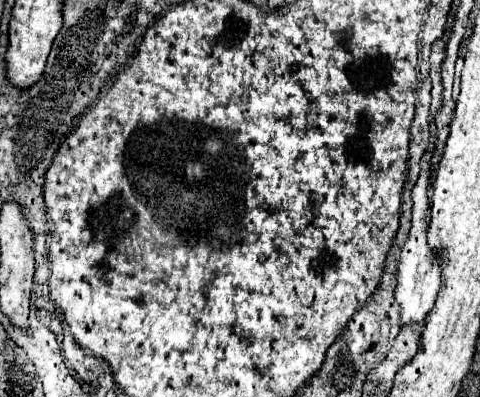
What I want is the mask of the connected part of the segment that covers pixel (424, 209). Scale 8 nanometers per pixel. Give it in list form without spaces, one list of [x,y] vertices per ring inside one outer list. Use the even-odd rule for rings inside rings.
[[[430,119],[430,145],[426,155],[422,157],[422,171],[420,177],[414,185],[414,207],[412,207],[412,229],[408,235],[406,245],[402,247],[400,253],[400,263],[398,263],[398,271],[396,271],[396,289],[394,289],[394,297],[398,301],[398,307],[402,309],[402,327],[404,325],[412,325],[412,323],[422,323],[426,319],[426,315],[430,313],[430,309],[434,307],[434,299],[436,293],[440,289],[440,265],[438,261],[434,261],[434,253],[430,251],[428,243],[426,243],[426,227],[428,227],[428,209],[430,209],[430,201],[428,201],[428,189],[430,189],[430,157],[432,157],[432,149],[434,149],[434,141],[436,141],[436,125],[434,119]]]

